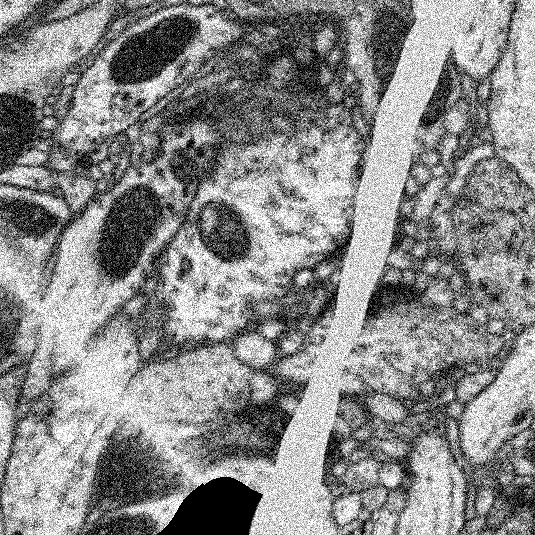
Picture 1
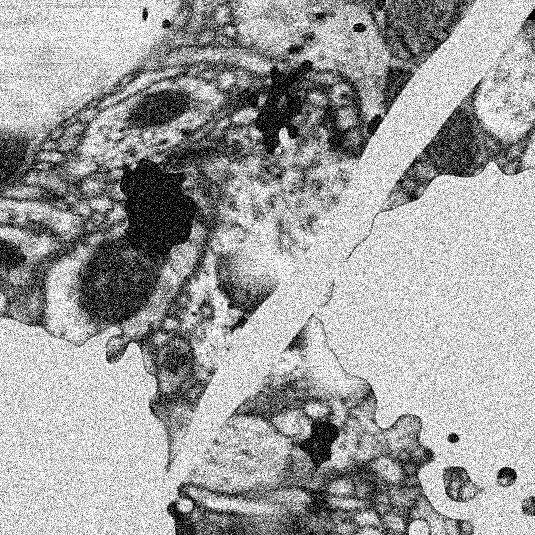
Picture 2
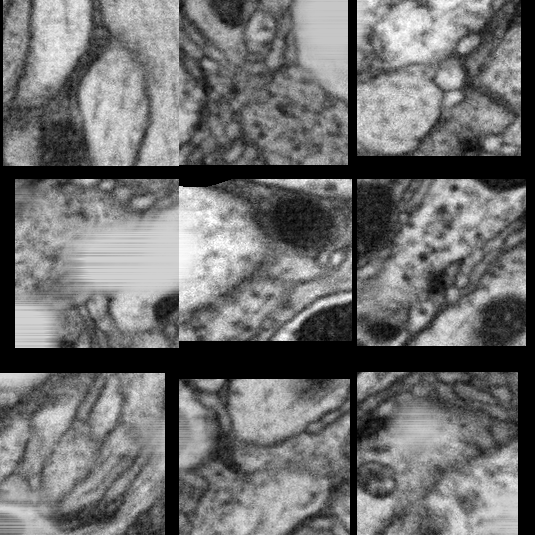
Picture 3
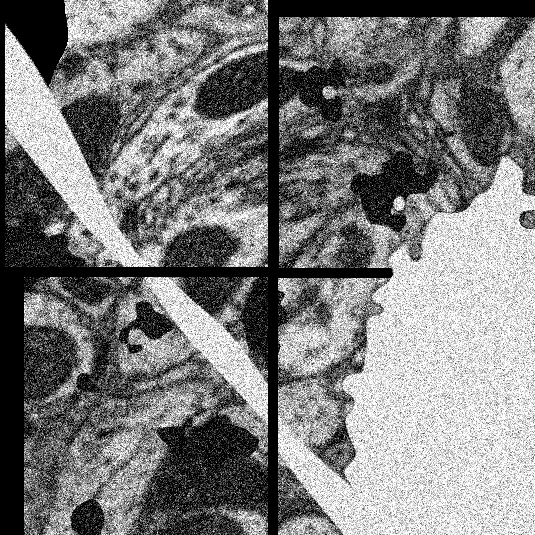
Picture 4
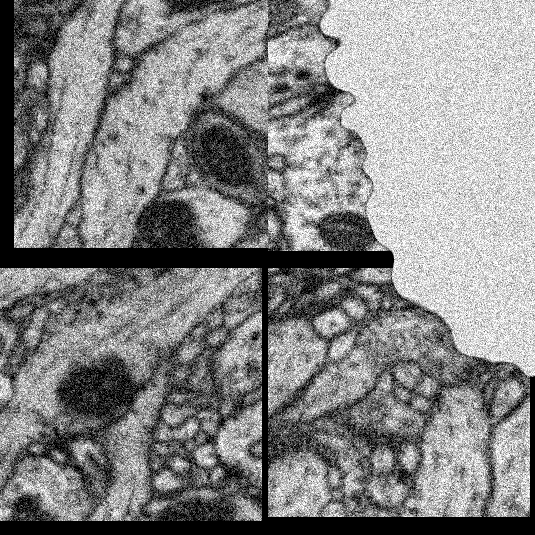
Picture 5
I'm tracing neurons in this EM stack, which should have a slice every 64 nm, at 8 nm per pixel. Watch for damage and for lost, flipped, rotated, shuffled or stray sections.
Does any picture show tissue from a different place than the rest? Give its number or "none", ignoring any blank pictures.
none

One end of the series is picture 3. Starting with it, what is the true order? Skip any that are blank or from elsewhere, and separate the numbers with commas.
3, 4, 1, 2, 5

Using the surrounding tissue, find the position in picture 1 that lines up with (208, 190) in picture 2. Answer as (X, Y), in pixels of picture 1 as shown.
(195, 138)

